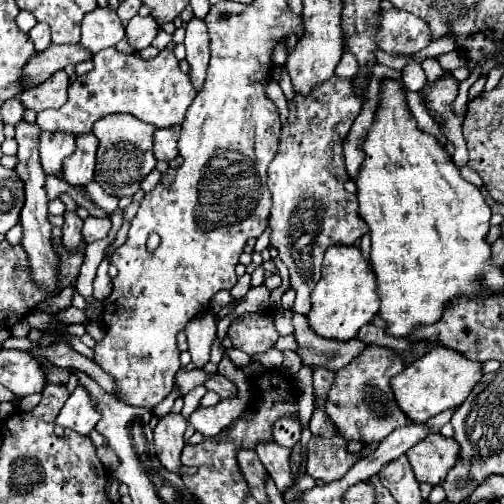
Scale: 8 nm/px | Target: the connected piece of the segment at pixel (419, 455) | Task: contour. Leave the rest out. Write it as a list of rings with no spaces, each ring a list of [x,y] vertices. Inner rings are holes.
[[[430,434],[420,444],[410,448],[406,452],[406,458],[418,482],[428,482],[436,486],[456,464],[458,452],[460,448],[454,438],[444,438],[442,434]]]

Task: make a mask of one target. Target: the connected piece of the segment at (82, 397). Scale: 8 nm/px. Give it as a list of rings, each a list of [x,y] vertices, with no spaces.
[[[76,388],[70,398],[66,400],[64,408],[60,410],[54,432],[58,436],[64,435],[64,428],[72,428],[80,434],[90,434],[92,428],[98,424],[100,420],[100,412],[94,408],[96,400],[92,400],[88,396],[88,392],[84,392],[84,388]]]

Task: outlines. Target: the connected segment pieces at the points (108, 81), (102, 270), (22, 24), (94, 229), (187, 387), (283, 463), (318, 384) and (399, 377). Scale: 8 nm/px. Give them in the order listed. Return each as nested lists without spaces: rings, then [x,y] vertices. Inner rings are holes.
[[[106,48],[94,56],[94,70],[78,76],[68,86],[68,102],[56,110],[38,112],[36,124],[42,130],[64,130],[72,134],[92,132],[96,120],[124,112],[156,128],[170,128],[182,124],[188,106],[196,98],[196,90],[178,66],[172,50],[162,50],[154,60],[146,62],[138,54],[120,54],[116,48]]]
[[[104,258],[98,268],[96,280],[94,280],[94,298],[98,302],[104,302],[112,292],[112,278],[108,276],[108,266],[110,266],[110,262],[108,262],[108,258]]]
[[[21,10],[17,17],[16,23],[25,33],[28,33],[37,24],[36,19],[31,12]],[[17,17],[21,18],[17,19]]]
[[[86,218],[84,220],[84,228],[82,228],[82,236],[87,244],[104,238],[108,232],[110,232],[110,220],[108,218]]]
[[[184,368],[176,374],[176,384],[178,384],[178,388],[180,388],[180,396],[184,396],[184,394],[188,394],[194,386],[200,386],[200,384],[204,384],[208,380],[208,374],[204,372],[204,370],[192,370],[192,372],[186,372]]]
[[[258,444],[256,454],[260,462],[266,466],[268,474],[276,482],[278,490],[292,486],[292,470],[290,470],[290,450],[274,444]]]
[[[316,368],[314,374],[314,390],[316,390],[316,398],[326,398],[328,396],[328,390],[334,382],[334,372],[328,372],[324,368]]]
[[[432,348],[430,352],[420,356],[412,366],[396,374],[390,380],[390,388],[394,392],[394,398],[400,410],[412,422],[424,424],[432,416],[448,408],[458,408],[466,400],[466,396],[472,392],[472,388],[478,384],[480,378],[482,378],[482,362],[466,360],[462,354],[448,348]]]

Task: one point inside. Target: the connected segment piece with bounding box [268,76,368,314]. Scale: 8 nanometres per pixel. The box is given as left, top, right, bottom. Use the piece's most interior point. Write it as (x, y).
(311, 211)

